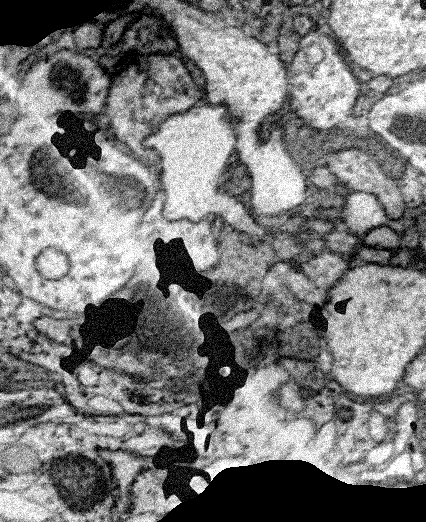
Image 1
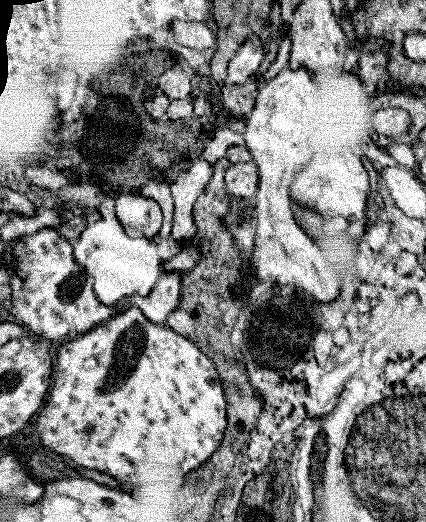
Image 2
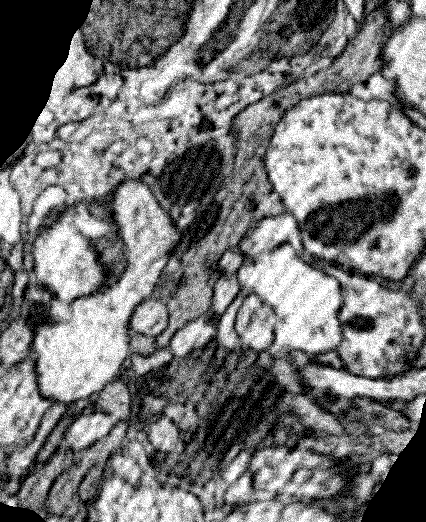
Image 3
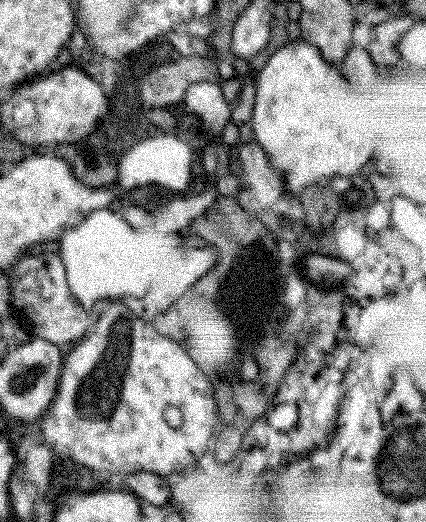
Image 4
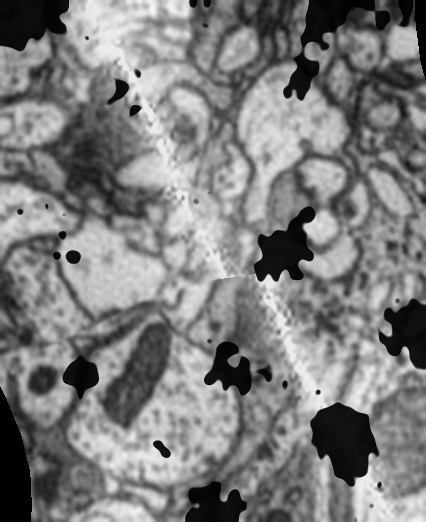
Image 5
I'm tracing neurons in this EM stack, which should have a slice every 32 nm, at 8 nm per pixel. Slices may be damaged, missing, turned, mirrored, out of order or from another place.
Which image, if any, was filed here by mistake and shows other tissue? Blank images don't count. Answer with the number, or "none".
none

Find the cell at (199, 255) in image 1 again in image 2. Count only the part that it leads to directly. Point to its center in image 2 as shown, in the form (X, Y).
(164, 297)

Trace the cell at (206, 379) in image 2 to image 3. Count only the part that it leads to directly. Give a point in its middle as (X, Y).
(360, 179)

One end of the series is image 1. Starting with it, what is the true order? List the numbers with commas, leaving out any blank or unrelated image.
1, 4, 5, 3, 2

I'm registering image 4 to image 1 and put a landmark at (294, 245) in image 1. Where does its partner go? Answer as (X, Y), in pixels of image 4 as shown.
(230, 176)

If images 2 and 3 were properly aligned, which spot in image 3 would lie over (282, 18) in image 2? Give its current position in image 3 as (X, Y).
(41, 444)

